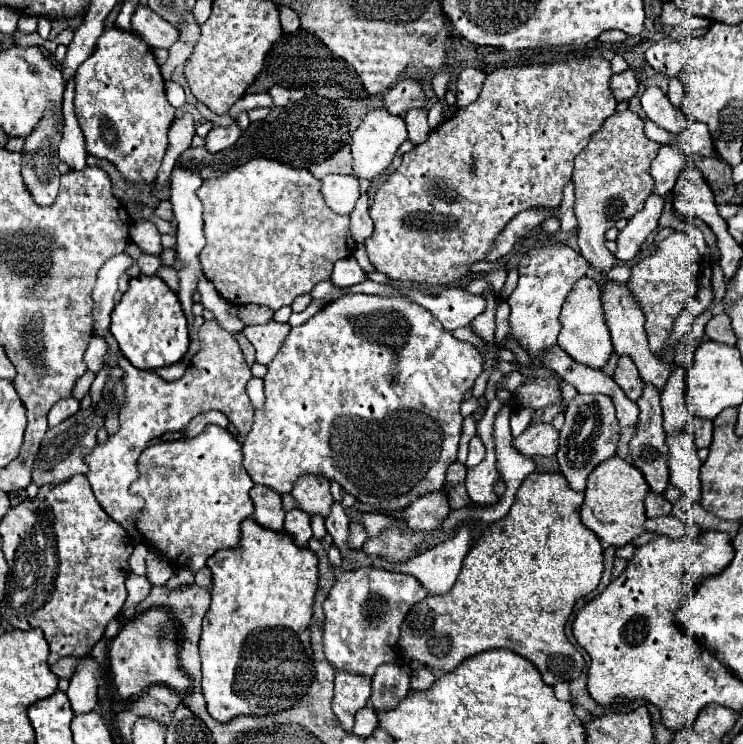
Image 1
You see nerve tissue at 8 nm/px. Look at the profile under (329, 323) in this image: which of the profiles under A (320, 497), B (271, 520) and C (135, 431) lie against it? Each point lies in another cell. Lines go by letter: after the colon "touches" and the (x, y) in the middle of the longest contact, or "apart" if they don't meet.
A: touches (310, 474)
B: touches (269, 488)
C: touches (252, 422)

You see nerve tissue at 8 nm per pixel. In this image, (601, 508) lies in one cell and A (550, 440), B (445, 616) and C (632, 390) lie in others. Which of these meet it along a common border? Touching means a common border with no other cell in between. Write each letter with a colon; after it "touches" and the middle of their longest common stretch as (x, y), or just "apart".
A: apart
B: touches (586, 526)
C: apart

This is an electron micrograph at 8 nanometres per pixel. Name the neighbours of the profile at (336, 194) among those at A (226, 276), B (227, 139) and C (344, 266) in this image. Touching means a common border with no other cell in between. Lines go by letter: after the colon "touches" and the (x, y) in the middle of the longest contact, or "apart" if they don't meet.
A: touches (326, 203)
B: apart
C: apart

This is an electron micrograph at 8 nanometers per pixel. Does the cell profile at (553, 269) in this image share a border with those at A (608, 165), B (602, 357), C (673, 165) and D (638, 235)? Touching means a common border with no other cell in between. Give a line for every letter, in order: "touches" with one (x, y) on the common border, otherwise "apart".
A: touches (585, 259)
B: touches (562, 305)
C: apart
D: apart

